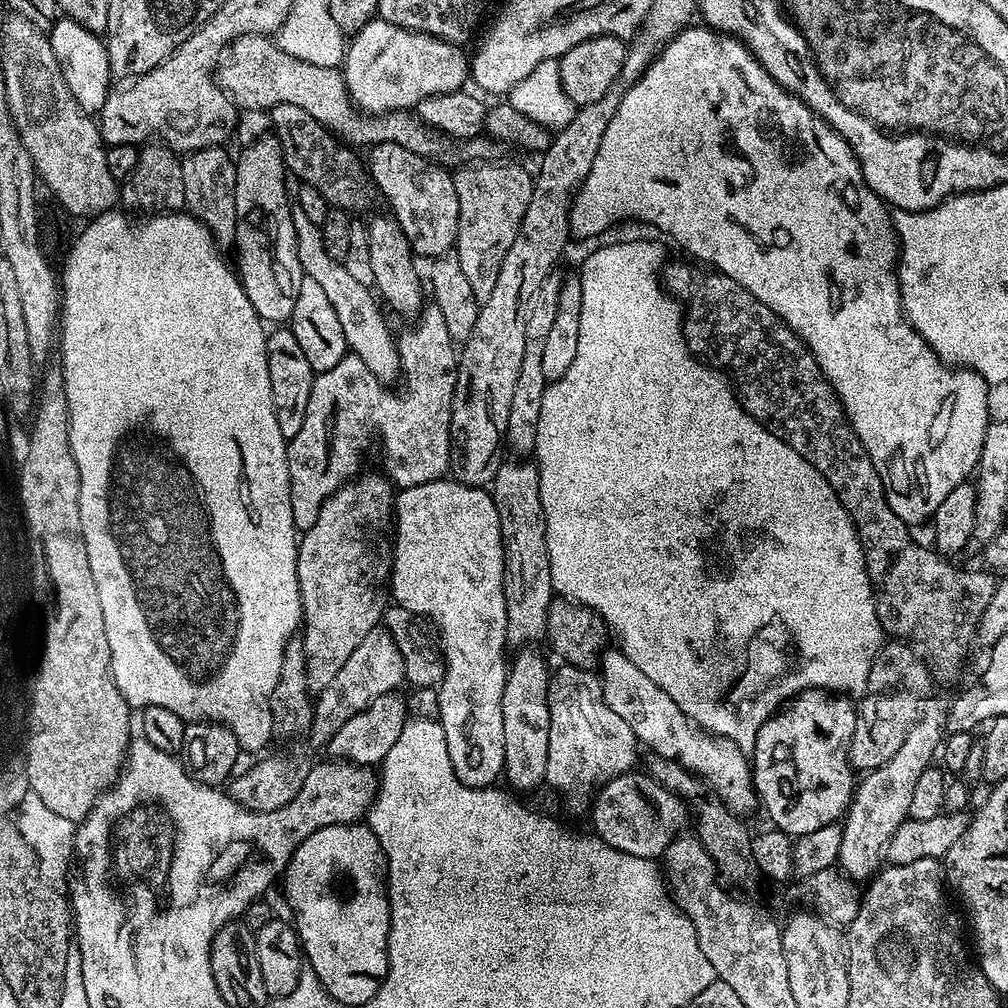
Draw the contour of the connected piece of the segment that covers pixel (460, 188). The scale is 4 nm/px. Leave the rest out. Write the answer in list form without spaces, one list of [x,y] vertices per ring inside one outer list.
[[[472,162],[467,165],[469,168],[452,172],[460,211],[454,253],[474,290],[474,298],[480,302],[490,298],[494,282],[498,282],[498,270],[510,246],[514,246],[514,238],[532,197],[533,173],[516,164],[500,163]]]

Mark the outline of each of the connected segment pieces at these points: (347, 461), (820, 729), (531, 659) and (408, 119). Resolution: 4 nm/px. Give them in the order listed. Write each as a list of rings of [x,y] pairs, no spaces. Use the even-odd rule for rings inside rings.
[[[345,354],[338,366],[320,372],[317,377],[312,380],[312,389],[316,394],[324,394],[326,400],[332,400],[330,404],[336,404],[340,412],[306,412],[302,430],[298,430],[298,434],[287,441],[290,506],[297,529],[312,528],[314,522],[318,522],[320,507],[345,487],[352,478],[350,476],[355,477],[361,471],[360,455],[364,452],[364,443],[375,432],[388,447],[383,471],[397,489],[434,482],[449,471],[452,463],[451,435],[432,436],[430,429],[426,428],[425,418],[419,416],[419,413],[410,412],[412,406],[408,398],[400,403],[398,412],[370,412],[370,404],[366,406],[366,402],[370,402],[368,392],[372,380],[370,370],[366,370],[366,362],[362,362],[362,358]],[[350,388],[356,388],[356,394],[350,392]],[[358,388],[366,388],[368,392],[358,392]]]
[[[823,690],[802,692],[783,711],[757,727],[760,729],[756,732],[756,749],[750,752],[752,783],[756,786],[759,803],[773,820],[771,823],[774,828],[788,837],[814,834],[816,830],[837,823],[847,813],[848,805],[852,802],[854,769],[850,763],[850,753],[857,709],[848,700],[851,699]]]
[[[528,646],[508,664],[508,676],[502,690],[502,738],[504,739],[503,779],[520,792],[532,792],[545,783],[546,753],[550,750],[550,710],[548,682],[550,667]]]
[[[267,35],[238,37],[231,41],[220,55],[214,69],[214,79],[220,91],[237,109],[260,112],[263,108],[264,111],[270,110],[275,104],[302,106],[302,110],[306,110],[310,118],[323,124],[348,146],[397,144],[433,162],[439,161],[439,156],[444,152],[445,137],[433,132],[419,115],[408,110],[365,114],[348,95],[348,84],[339,67],[323,68],[300,61],[284,52],[277,41]]]

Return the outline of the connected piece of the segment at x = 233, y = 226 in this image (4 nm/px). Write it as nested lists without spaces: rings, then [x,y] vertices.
[[[225,147],[204,148],[202,151],[189,153],[182,161],[182,184],[184,203],[187,211],[196,217],[201,224],[208,228],[216,247],[222,252],[228,251],[235,245],[237,230],[237,202],[234,201],[236,189],[236,163],[229,157]]]

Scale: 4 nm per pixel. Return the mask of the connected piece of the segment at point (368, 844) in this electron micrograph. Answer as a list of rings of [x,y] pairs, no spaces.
[[[357,822],[355,824],[335,824],[314,830],[314,834],[310,834],[310,838],[306,838],[306,842],[302,842],[294,850],[288,867],[282,873],[282,884],[283,880],[284,896],[288,899],[289,906],[292,907],[293,917],[291,916],[291,919],[294,921],[296,934],[300,938],[300,946],[307,967],[320,980],[320,985],[334,997],[337,1005],[356,1004],[356,1006],[363,1006],[366,1002],[370,1002],[370,998],[374,998],[374,994],[380,989],[384,975],[388,973],[388,935],[390,934],[390,914],[392,913],[392,905],[388,903],[384,851],[371,828],[368,827],[367,823]]]

